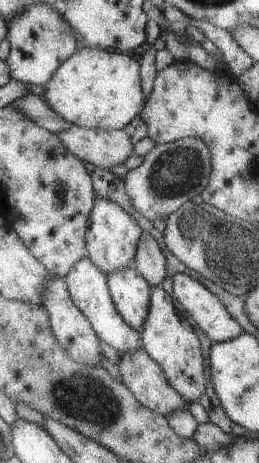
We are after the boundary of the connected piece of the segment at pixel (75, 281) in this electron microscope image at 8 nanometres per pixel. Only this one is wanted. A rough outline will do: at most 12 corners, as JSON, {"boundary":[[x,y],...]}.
{"boundary":[[87,257],[64,282],[98,341],[118,353],[142,347],[114,309],[105,274]]}

